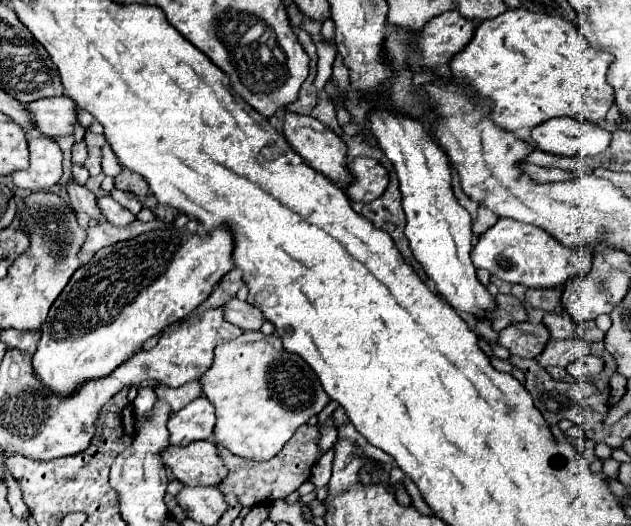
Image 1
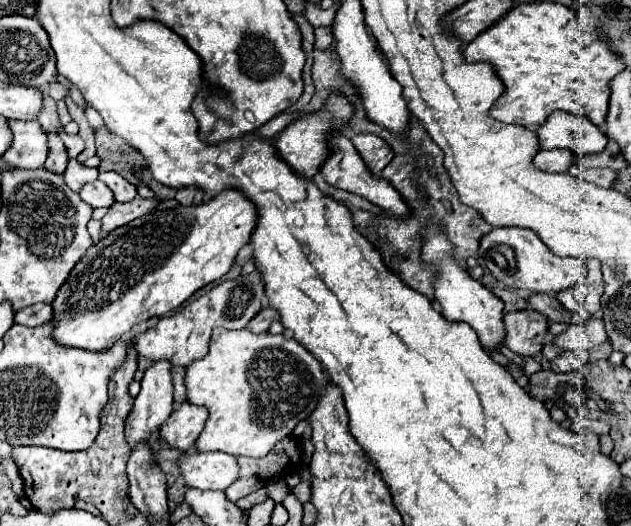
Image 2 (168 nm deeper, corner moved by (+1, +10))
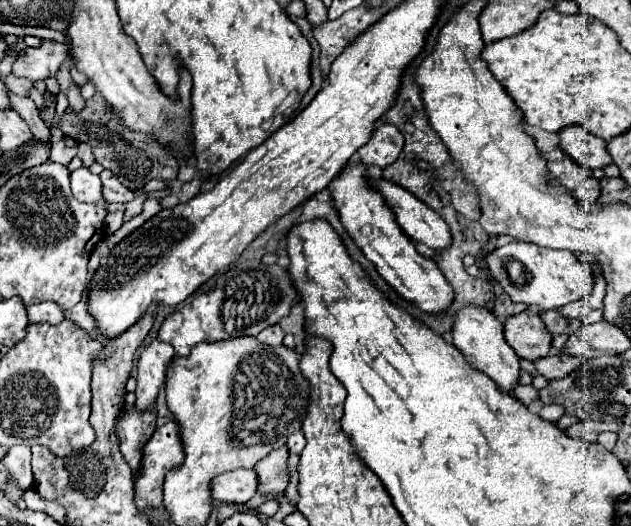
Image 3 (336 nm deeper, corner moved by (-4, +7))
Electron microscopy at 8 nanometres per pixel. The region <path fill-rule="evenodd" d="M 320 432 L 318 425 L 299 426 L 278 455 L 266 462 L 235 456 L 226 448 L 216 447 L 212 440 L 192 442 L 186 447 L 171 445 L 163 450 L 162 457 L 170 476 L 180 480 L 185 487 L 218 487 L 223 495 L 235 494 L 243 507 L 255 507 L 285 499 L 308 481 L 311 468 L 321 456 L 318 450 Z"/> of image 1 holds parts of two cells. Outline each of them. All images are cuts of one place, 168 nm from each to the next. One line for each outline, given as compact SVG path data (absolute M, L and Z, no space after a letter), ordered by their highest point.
M318 425L299 426L278 455L266 462L253 462L240 458L231 454L226 448L218 447L220 458L229 471L228 477L218 485L219 490L223 495L235 494L243 507L255 507L255 505L269 504L271 501L287 498L292 492L298 491L298 488L311 476L311 468L321 456L318 450L320 432Z
M212 440L192 442L186 447L171 445L163 450L162 457L170 476L185 487L218 487L229 474Z

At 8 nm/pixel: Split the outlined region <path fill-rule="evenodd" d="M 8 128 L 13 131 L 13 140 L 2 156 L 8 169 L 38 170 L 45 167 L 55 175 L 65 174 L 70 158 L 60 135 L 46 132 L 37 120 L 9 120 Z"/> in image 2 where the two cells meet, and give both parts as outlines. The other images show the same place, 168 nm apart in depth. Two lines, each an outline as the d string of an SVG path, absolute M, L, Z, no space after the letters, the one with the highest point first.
M9 120L8 128L13 131L13 140L2 156L8 169L42 169L50 151L48 132L37 120Z
M48 133L48 143L50 144L49 157L44 167L55 175L64 175L70 158L60 135Z

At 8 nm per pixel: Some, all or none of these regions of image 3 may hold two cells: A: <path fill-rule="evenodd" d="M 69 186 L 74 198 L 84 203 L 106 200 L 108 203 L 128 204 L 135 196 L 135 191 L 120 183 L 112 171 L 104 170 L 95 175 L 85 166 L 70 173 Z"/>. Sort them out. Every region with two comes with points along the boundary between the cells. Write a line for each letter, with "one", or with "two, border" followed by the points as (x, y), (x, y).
A: two, border (99, 175), (100, 194), (104, 199)

